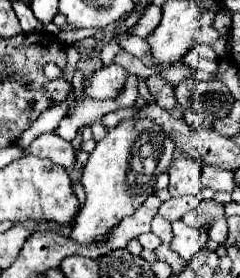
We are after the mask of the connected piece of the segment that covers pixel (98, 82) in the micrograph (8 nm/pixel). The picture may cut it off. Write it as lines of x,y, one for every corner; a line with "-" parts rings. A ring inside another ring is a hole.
119,65
103,67
95,71
89,81
83,81
83,93
93,99
115,99
121,93
127,77
129,73

